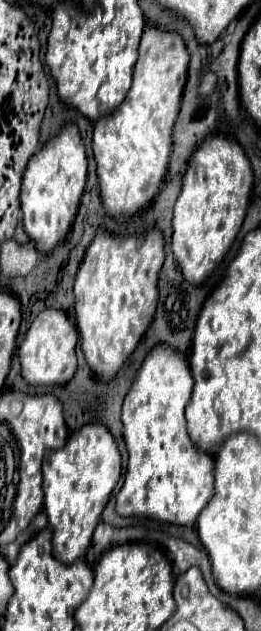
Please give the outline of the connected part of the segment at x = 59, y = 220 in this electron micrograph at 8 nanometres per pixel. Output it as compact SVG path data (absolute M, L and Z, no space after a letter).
M65 124L57 136L49 138L45 146L29 160L21 186L23 224L33 244L39 250L53 250L69 232L79 208L79 200L87 178L85 148L79 138L77 124Z

